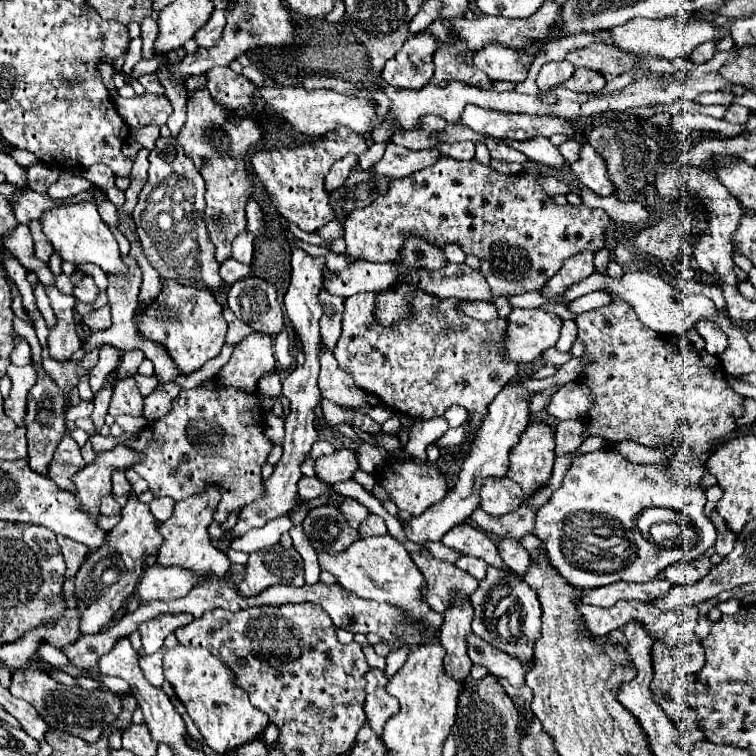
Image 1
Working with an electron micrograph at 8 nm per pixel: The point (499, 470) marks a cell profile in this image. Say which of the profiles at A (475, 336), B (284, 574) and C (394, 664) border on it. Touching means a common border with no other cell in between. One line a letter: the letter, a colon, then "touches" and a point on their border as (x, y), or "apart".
A: touches (492, 400)
B: apart
C: apart

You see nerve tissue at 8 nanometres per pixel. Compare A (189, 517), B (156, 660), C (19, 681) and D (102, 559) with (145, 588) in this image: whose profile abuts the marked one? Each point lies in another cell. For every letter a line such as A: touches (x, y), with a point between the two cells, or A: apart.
A: touches (178, 567)
B: apart
C: apart
D: touches (139, 580)

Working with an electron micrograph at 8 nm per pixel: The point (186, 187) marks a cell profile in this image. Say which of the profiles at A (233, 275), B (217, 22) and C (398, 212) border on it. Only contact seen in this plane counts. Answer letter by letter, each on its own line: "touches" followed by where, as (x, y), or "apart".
A: touches (221, 276)
B: apart
C: apart

